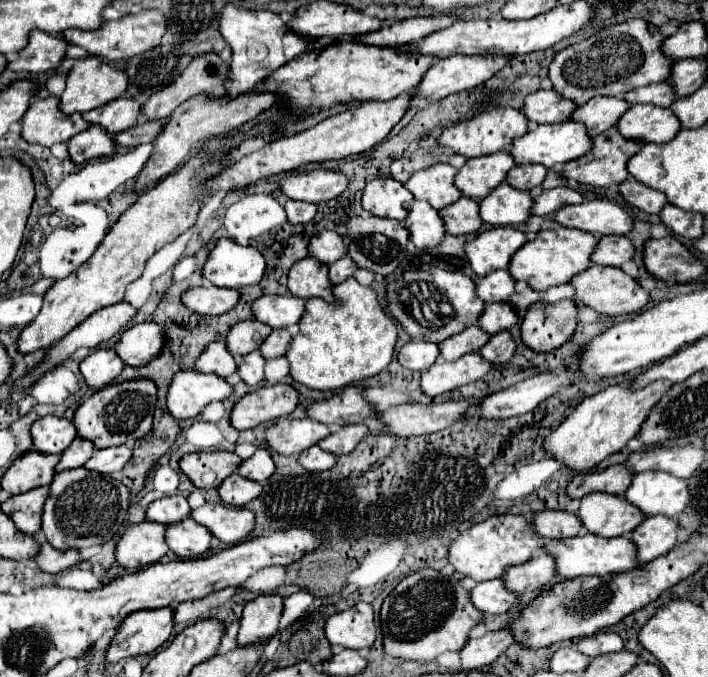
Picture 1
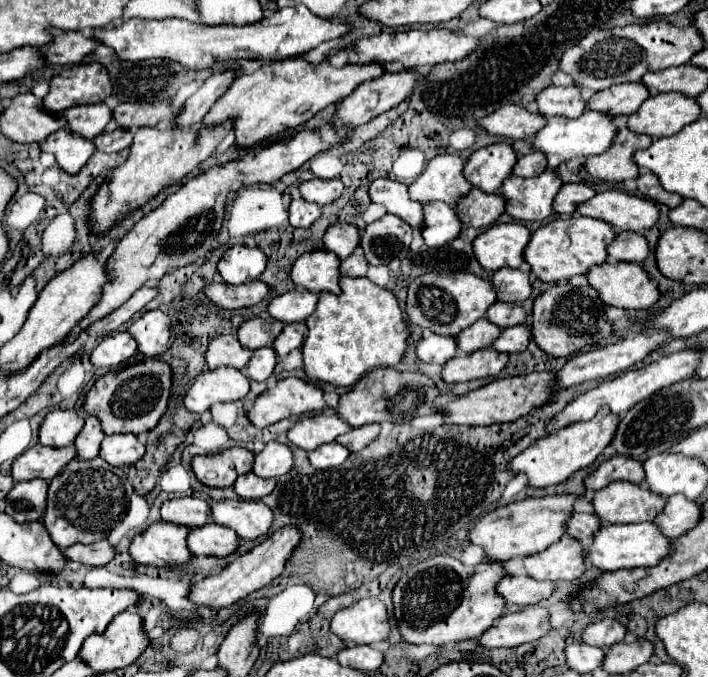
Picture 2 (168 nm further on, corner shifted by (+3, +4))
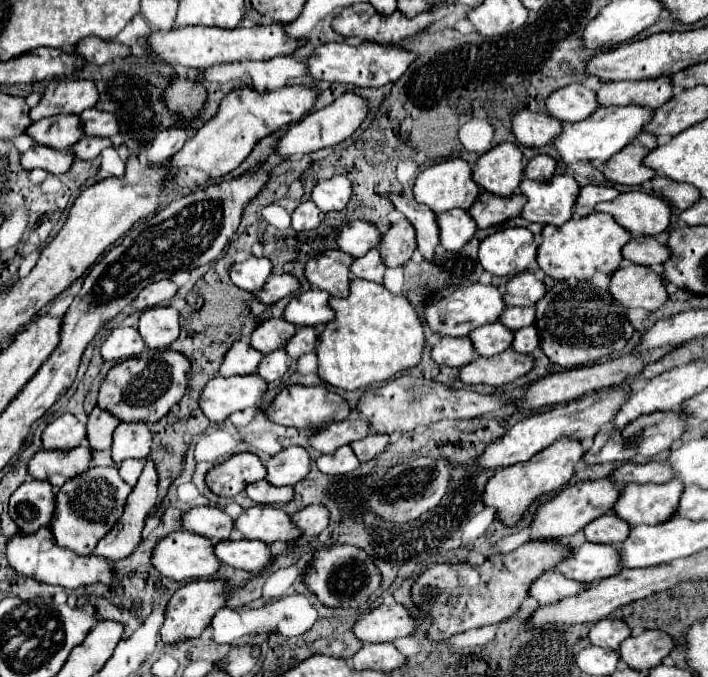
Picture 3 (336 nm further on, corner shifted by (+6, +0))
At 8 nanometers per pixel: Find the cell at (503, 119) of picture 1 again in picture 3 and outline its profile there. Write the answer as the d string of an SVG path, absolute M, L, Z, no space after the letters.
M520 112L512 120L514 136L528 148L544 148L560 134L562 122L550 114Z

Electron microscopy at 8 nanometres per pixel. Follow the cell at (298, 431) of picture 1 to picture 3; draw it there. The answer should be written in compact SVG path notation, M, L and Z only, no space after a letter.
M348 418L344 422L332 422L326 428L314 432L310 438L310 446L322 454L332 454L340 446L350 444L354 440L362 440L370 434L368 420L364 418Z

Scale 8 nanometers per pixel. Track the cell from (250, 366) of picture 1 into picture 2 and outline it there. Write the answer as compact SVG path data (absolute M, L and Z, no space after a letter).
M265 346L253 352L245 370L251 380L267 380L273 374L273 368L275 368L275 350L271 346Z

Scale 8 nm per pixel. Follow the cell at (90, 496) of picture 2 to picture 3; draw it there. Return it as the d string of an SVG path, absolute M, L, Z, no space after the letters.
M92 466L84 474L68 480L56 496L56 512L52 518L52 534L56 542L76 554L92 554L102 536L106 536L122 516L130 492L132 488L118 476L114 466Z

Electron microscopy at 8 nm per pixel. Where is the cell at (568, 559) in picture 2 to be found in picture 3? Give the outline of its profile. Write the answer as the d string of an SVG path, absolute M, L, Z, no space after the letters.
M584 542L580 546L574 546L572 556L568 556L564 562L560 562L554 570L562 572L564 576L572 580L580 580L584 584L594 582L596 578L610 578L624 570L620 564L620 550L608 544L594 544Z

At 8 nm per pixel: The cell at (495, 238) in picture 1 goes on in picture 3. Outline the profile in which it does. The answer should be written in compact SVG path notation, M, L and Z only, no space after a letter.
M504 228L480 244L480 264L492 276L518 276L536 262L538 244L528 228Z

